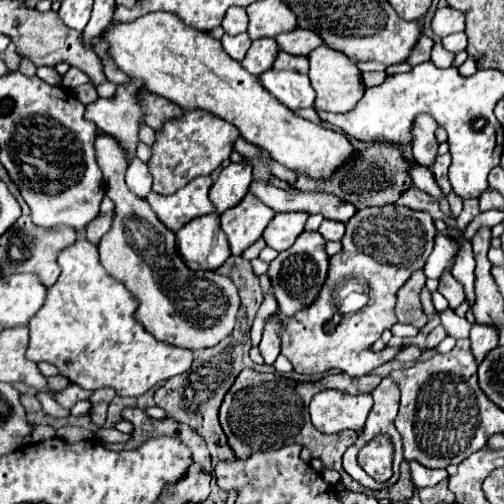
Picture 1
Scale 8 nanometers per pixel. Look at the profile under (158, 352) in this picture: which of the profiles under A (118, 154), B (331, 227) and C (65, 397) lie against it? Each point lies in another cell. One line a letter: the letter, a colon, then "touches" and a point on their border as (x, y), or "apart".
A: touches (136, 306)
B: apart
C: touches (81, 386)

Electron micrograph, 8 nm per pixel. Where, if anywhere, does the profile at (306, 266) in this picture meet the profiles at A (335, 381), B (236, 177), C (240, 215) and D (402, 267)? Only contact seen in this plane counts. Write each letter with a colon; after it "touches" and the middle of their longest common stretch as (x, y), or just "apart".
A: apart
B: apart
C: apart
D: touches (316, 297)

